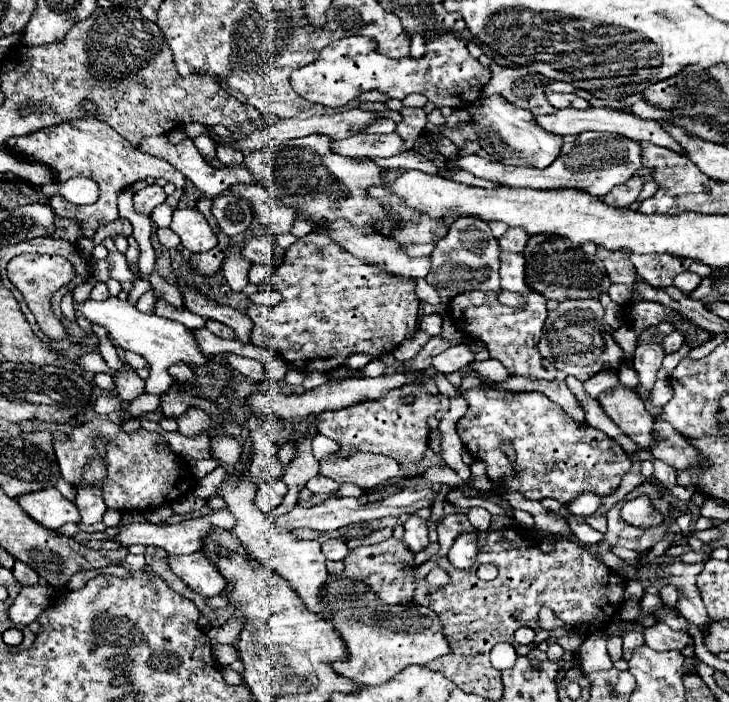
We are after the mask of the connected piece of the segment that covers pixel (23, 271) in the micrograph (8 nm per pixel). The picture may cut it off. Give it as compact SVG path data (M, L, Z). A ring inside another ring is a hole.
M21 254L15 256L9 264L7 264L7 278L11 280L11 284L23 294L29 310L33 312L39 328L45 332L47 338L51 340L61 340L67 338L67 330L63 328L61 320L53 314L51 310L51 296L53 292L57 292L61 286L69 284L75 278L75 268L73 264L57 254Z

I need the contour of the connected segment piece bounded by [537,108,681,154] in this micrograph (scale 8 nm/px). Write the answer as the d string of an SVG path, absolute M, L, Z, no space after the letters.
M563 108L563 110L557 110L555 114L549 114L549 116L537 116L537 122L545 130L555 132L559 136L575 136L575 134L581 134L581 132L587 132L587 130L615 132L615 134L627 136L627 138L637 140L637 142L651 142L651 144L657 144L657 146L665 146L665 148L675 150L675 152L681 154L681 146L655 120L643 120L643 118L635 116L635 114L627 114L627 112L621 112L621 110L609 110L609 108L575 110L575 108Z

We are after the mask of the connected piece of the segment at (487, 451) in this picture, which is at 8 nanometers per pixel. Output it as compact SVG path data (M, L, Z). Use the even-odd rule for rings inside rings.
M465 376L461 396L469 402L469 410L457 422L457 434L465 448L471 456L485 462L489 480L499 482L509 474L505 484L509 484L511 490L521 492L527 500L553 498L561 504L569 504L583 492L605 496L615 492L625 470L631 466L631 462L625 460L623 448L613 438L581 442L577 436L567 436L585 428L565 420L569 416L563 408L553 404L545 394L499 390L489 380ZM501 442L513 444L521 474L513 476L507 454L501 450Z

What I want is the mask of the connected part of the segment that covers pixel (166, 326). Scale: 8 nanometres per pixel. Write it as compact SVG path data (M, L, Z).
M107 298L105 302L87 300L85 304L77 304L75 310L79 314L83 314L89 322L97 322L97 324L105 326L111 340L117 346L143 356L149 362L151 374L149 374L149 380L145 382L145 392L149 392L149 394L161 396L171 386L171 376L167 372L167 368L171 364L185 362L185 364L201 366L209 360L209 356L199 350L193 330L189 330L181 322L159 318L155 314L143 314L133 304L129 304L127 300L119 300L119 298Z

